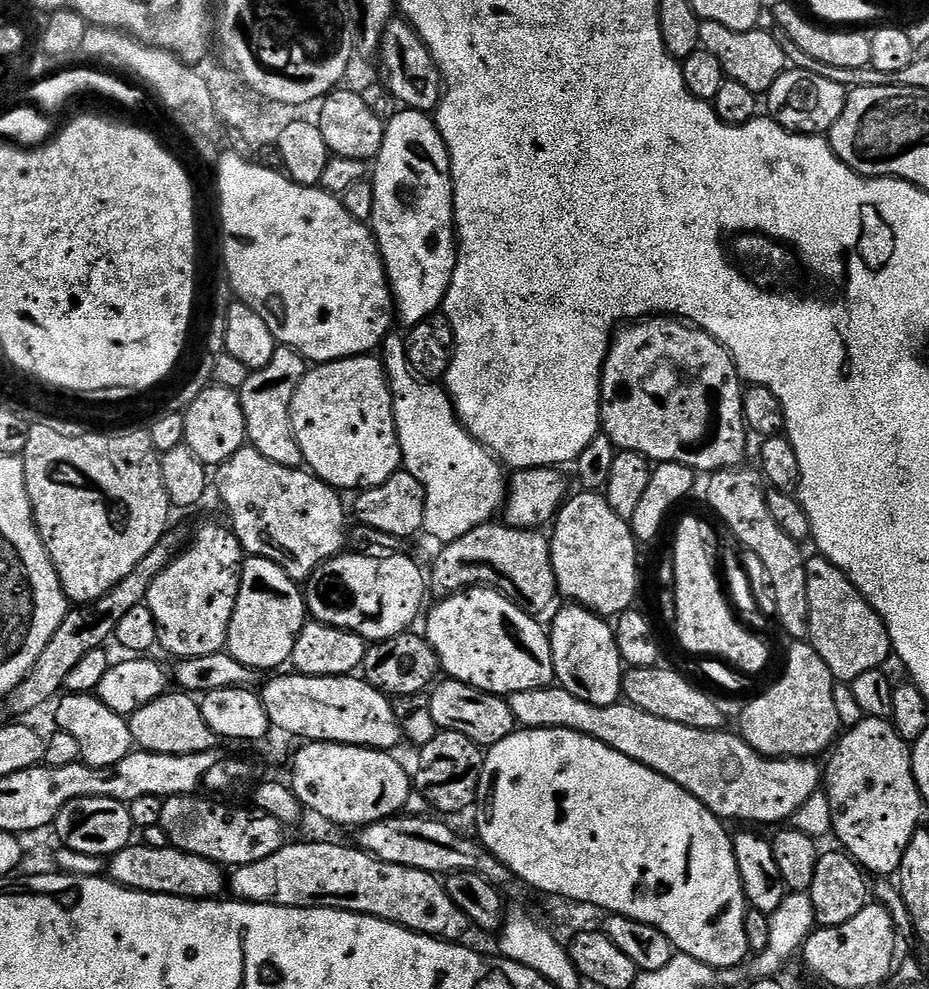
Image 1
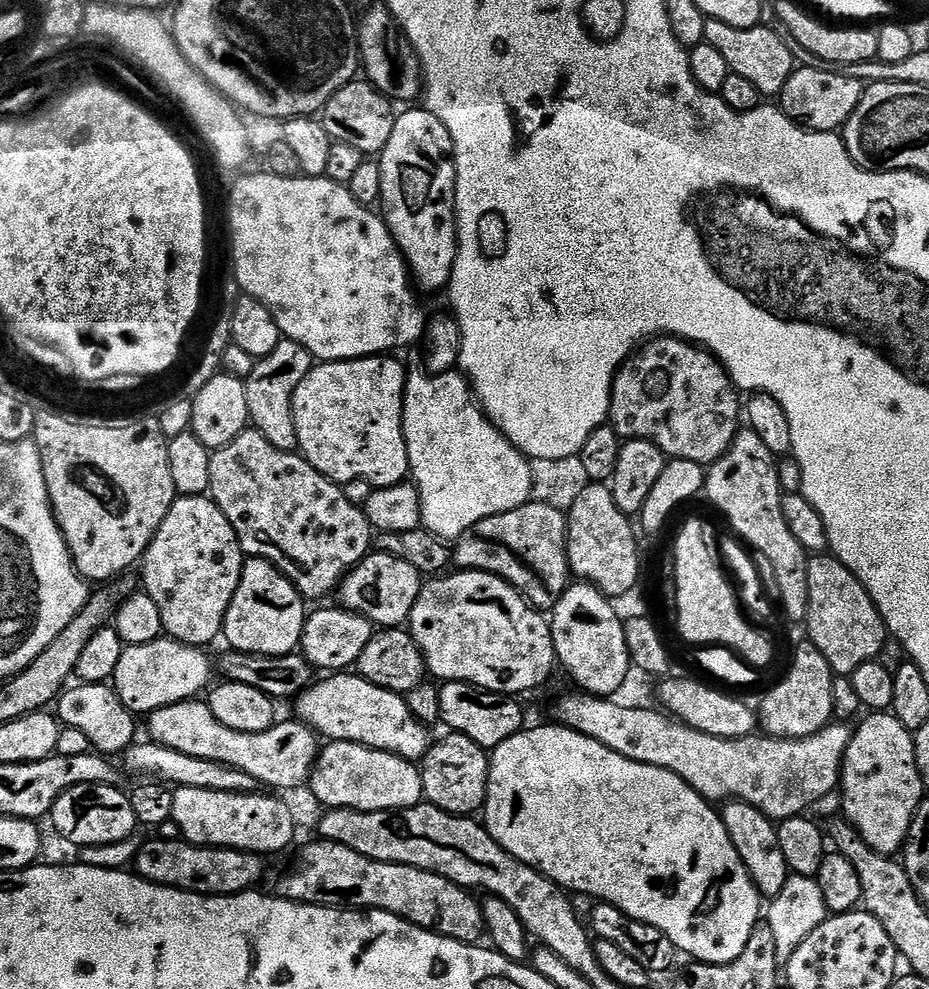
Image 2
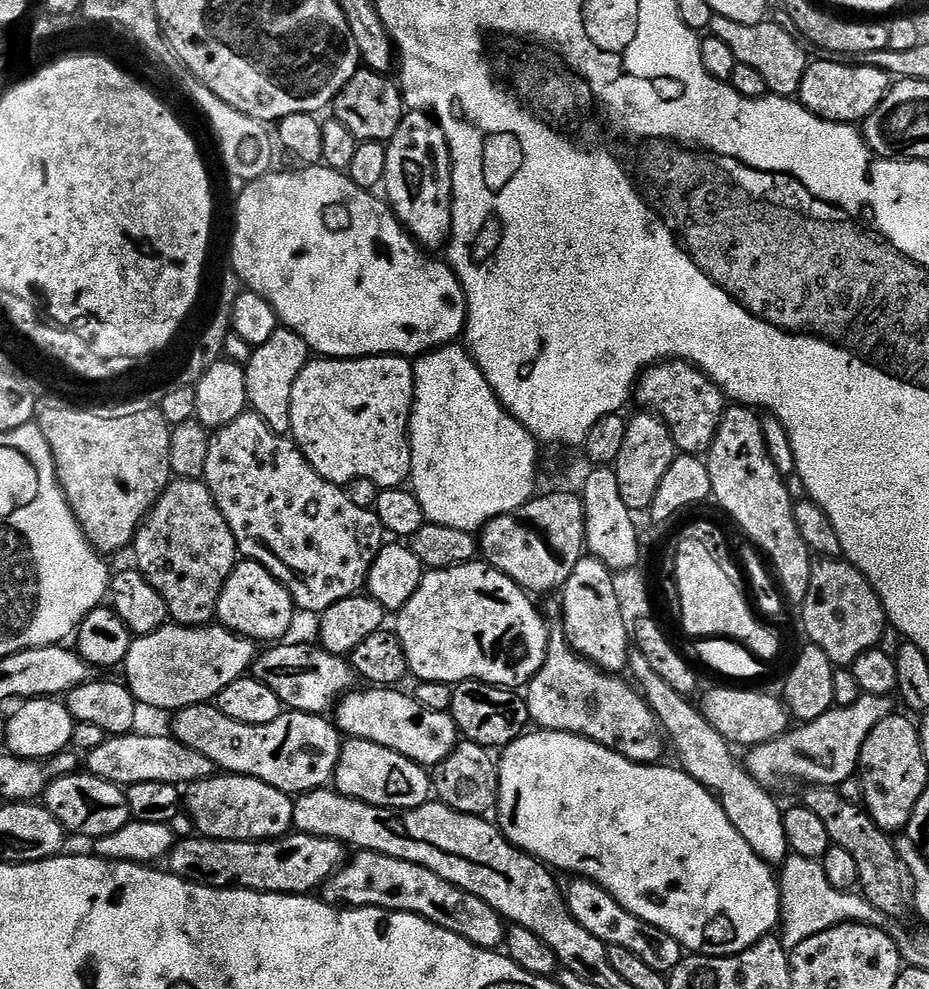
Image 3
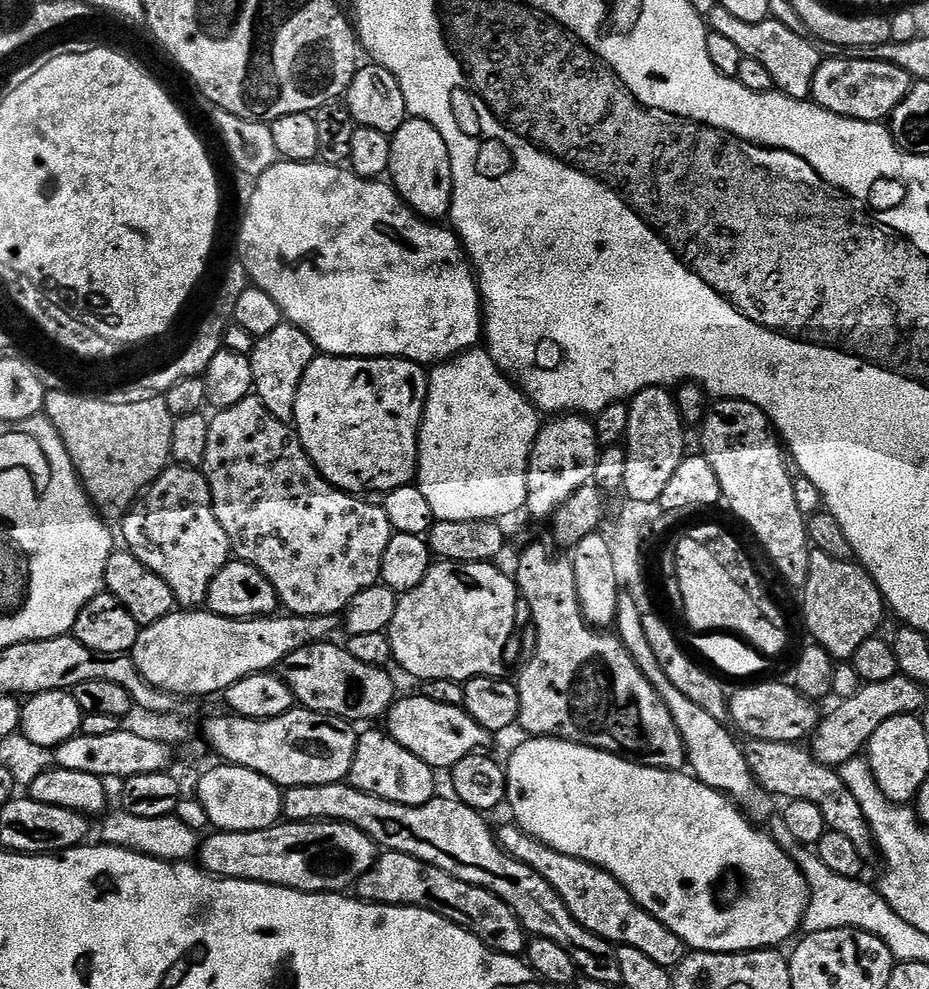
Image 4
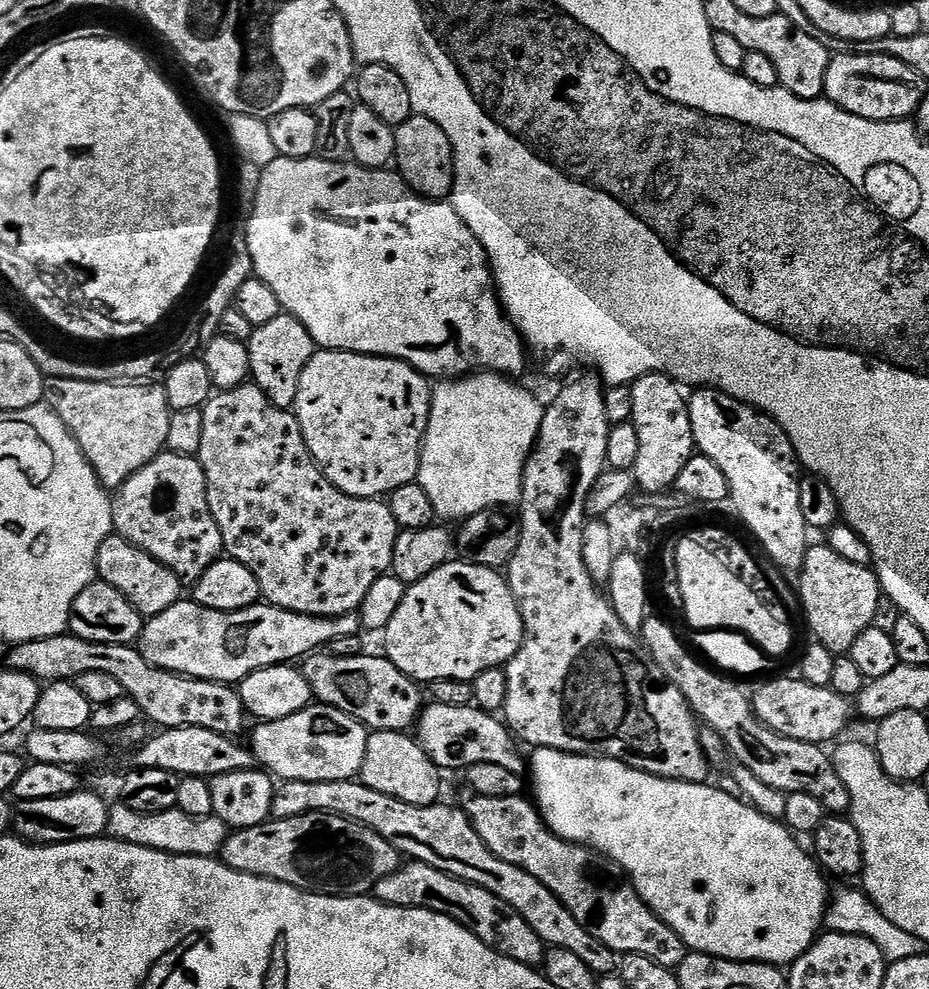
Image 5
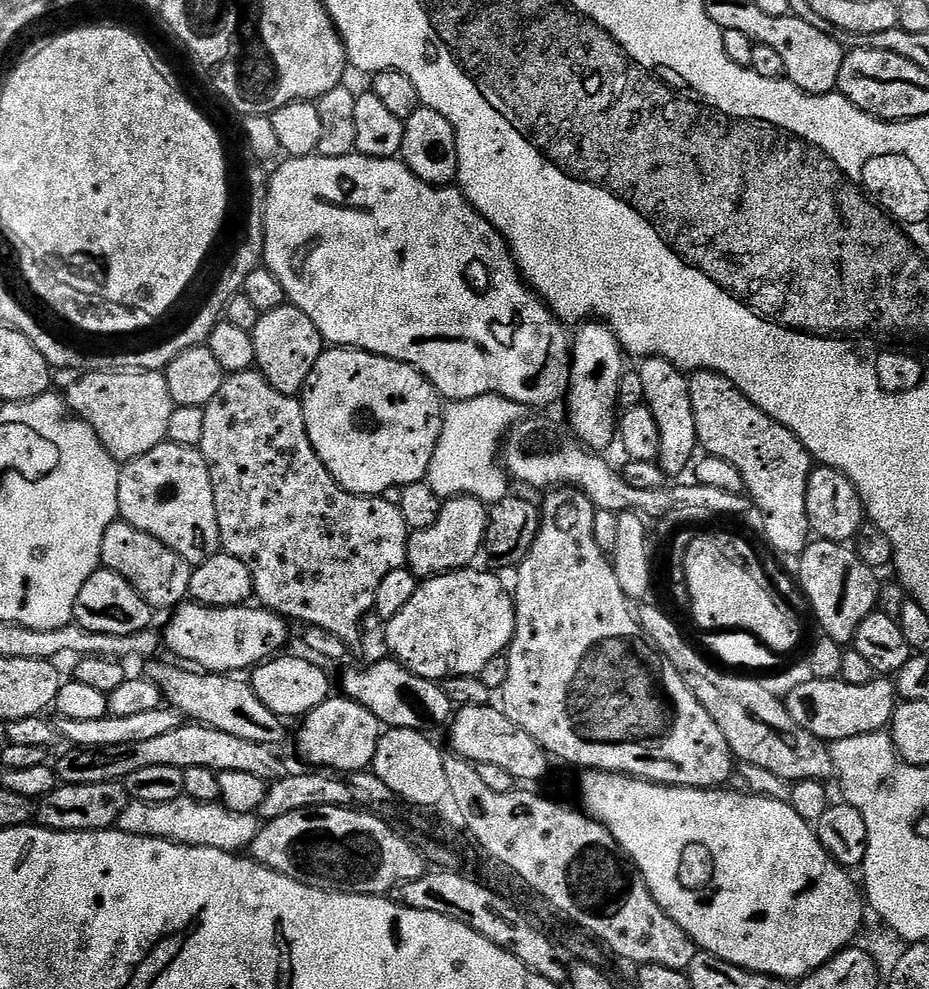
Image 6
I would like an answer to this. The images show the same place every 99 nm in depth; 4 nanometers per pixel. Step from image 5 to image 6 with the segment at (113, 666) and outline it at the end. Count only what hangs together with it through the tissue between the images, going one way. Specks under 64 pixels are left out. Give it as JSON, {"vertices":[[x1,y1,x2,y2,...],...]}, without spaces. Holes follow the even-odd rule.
{"vertices":[[176,662,171,663,150,665,146,676,160,687,167,707,175,708,181,717,205,724,214,730,226,730,226,734,235,734,236,737,247,738,250,742,280,746,287,738,285,717,274,714,274,710,270,710,270,706,266,706,266,702,262,702,262,698,254,694,247,679,236,674,193,670]]}

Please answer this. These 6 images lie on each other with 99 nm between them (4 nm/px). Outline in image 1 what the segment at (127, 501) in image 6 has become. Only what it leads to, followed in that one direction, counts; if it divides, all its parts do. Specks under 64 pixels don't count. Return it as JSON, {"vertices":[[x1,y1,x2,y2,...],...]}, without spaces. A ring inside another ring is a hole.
{"vertices":[[221,524,202,525,196,532,196,541,188,549,185,547,172,563,166,566,166,570,158,574,158,578,150,582,146,603,150,614,154,614,154,622,158,626,159,647,161,649,164,647,172,658,214,654,228,643,228,627,234,614,236,595,240,589,240,570,246,559,246,553,231,527]]}

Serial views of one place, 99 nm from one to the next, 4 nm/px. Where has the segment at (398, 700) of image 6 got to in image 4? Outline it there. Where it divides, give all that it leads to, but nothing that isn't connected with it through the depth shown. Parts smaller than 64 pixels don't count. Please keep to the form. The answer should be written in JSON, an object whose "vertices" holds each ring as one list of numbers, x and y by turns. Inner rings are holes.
{"vertices":[[333,642,307,644,290,654,278,666,278,675,290,686,293,701,301,708,321,712,327,716,341,716,343,720,376,720,392,708,397,699,396,684,385,669,358,662,347,647]]}

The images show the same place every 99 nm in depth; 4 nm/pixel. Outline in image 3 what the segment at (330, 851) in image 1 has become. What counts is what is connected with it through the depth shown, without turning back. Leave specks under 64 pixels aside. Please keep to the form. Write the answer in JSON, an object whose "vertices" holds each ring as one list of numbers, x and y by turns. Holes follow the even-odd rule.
{"vertices":[[360,850,353,856,356,857,353,860,351,857,344,867,338,868,322,885,322,899,325,904,409,912,466,938,479,948,496,950,505,943,504,917,497,914,486,902,482,902,482,898,446,882,446,878,434,874,434,870,409,860,390,858,381,852]]}

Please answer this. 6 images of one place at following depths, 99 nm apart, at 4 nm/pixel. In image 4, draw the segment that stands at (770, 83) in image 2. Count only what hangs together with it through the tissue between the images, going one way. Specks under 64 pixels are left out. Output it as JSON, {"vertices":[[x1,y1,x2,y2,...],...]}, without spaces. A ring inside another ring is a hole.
{"vertices":[[719,6,707,16,706,23,711,31,722,34,729,42,734,42,734,46,738,46,743,56,754,58,754,62,762,62,762,66,766,66,766,70,773,76,776,88,785,96,802,101,811,97,822,52,807,35,799,36,790,25,775,18,762,22,742,22,742,18,734,18,730,10]]}

